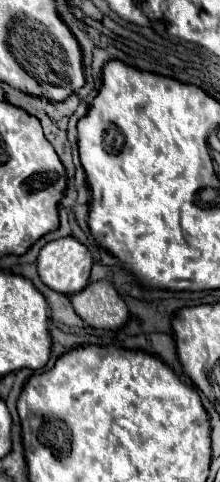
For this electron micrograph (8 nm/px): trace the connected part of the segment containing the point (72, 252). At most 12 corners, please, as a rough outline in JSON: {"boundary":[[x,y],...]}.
{"boundary":[[73,236],[47,242],[37,256],[45,286],[75,294],[93,258]]}

